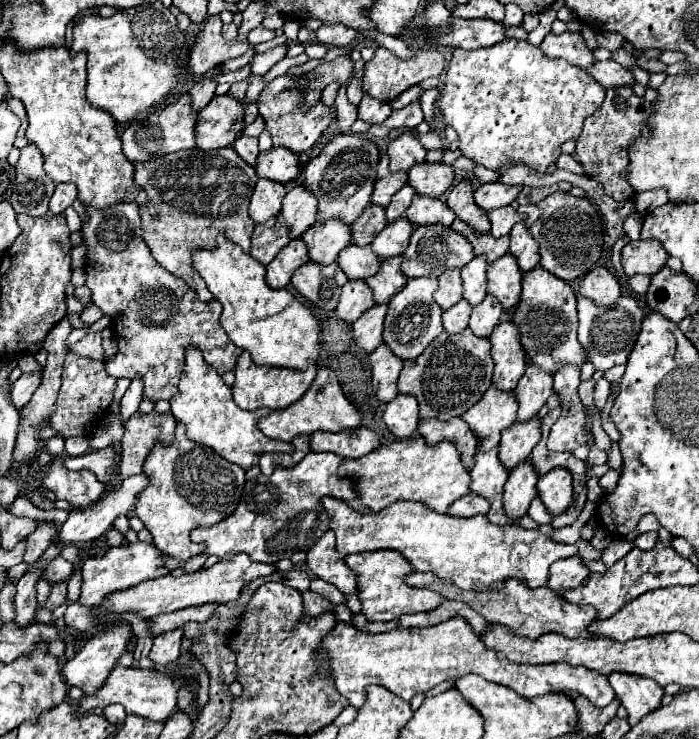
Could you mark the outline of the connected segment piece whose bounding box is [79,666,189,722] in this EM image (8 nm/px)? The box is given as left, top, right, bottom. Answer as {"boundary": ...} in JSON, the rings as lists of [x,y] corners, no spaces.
{"boundary":[[[117,666],[103,684],[101,690],[97,690],[93,696],[85,696],[79,702],[79,712],[91,712],[95,708],[105,708],[109,704],[121,704],[127,714],[137,714],[143,718],[149,718],[153,722],[165,722],[175,710],[177,710],[177,692],[181,688],[189,686],[187,678],[169,676],[161,670],[144,670],[141,668],[123,668]]]}

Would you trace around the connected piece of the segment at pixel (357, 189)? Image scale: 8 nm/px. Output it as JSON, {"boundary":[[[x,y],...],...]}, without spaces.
{"boundary":[[[339,134],[327,142],[319,156],[311,158],[303,168],[305,186],[319,200],[317,220],[341,218],[347,224],[353,224],[355,218],[371,204],[371,194],[375,186],[375,172],[381,148],[367,134]]]}

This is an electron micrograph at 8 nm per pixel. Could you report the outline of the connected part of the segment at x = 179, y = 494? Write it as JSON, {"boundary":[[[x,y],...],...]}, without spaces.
{"boundary":[[[177,422],[175,434],[177,436],[171,446],[165,448],[155,444],[145,460],[143,472],[149,476],[149,486],[139,494],[135,514],[143,520],[161,552],[177,560],[189,560],[205,548],[203,544],[191,542],[191,532],[195,528],[207,528],[221,522],[239,506],[245,486],[245,470],[227,462],[211,448],[189,440],[181,422]]]}

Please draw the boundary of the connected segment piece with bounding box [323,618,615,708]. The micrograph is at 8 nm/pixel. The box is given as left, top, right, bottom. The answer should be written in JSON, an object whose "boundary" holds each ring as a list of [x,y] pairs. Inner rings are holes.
{"boundary":[[[449,618],[429,628],[395,628],[383,634],[371,634],[355,628],[353,624],[339,622],[335,630],[323,640],[323,648],[329,650],[333,668],[335,688],[351,702],[361,708],[367,700],[367,686],[379,684],[397,694],[403,700],[411,700],[415,694],[425,694],[441,682],[457,682],[467,674],[479,674],[489,682],[507,686],[523,698],[535,698],[543,694],[577,692],[585,696],[593,706],[607,706],[615,700],[615,692],[603,674],[595,674],[585,666],[569,664],[515,664],[507,658],[499,658],[495,650],[487,648],[477,632],[465,618]]]}

